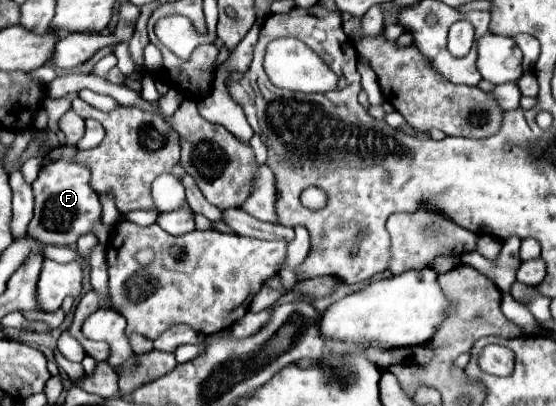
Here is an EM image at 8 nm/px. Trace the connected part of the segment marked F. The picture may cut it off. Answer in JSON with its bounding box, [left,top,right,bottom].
[29,157,111,245]

